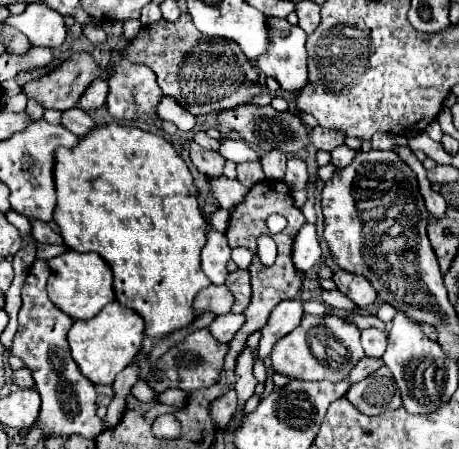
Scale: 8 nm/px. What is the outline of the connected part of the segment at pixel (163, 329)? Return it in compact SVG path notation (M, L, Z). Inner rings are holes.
M106 124L96 126L78 146L58 148L54 156L54 182L58 192L54 220L60 226L66 246L76 252L96 252L110 264L116 300L144 318L146 336L166 338L172 332L188 328L198 318L192 302L196 294L210 284L200 266L200 252L206 244L210 224L196 198L198 192L192 174L174 146L134 126Z

